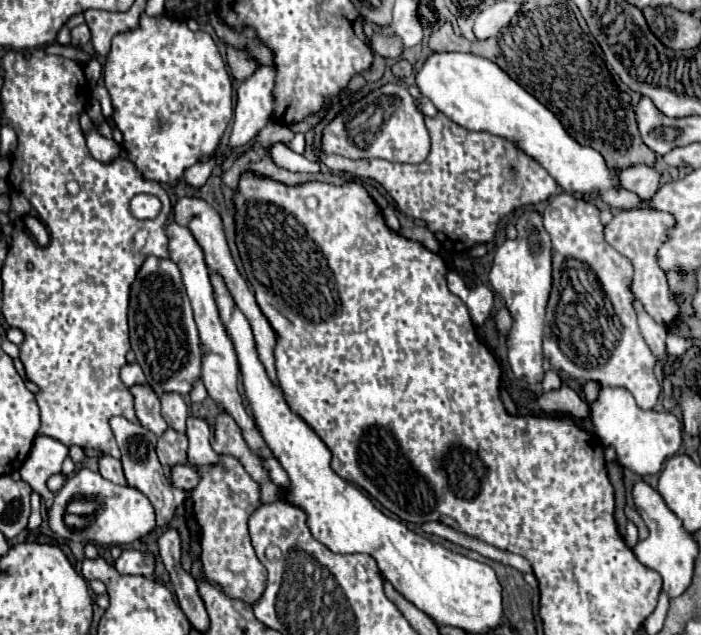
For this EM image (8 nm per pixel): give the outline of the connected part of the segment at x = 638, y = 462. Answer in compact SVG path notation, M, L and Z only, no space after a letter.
M602 388L598 398L590 404L594 432L604 446L612 446L618 454L618 462L640 476L660 472L664 460L674 456L682 444L682 428L674 414L640 410L632 394L624 388Z

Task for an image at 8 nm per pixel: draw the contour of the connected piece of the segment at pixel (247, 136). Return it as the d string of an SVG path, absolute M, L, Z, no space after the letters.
M262 66L238 88L238 100L234 108L234 128L230 134L230 148L246 146L266 124L274 122L274 84L276 84L276 68Z

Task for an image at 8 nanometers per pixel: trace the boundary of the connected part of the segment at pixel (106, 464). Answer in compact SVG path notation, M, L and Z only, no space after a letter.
M102 454L98 458L98 472L108 478L110 482L116 482L116 484L126 484L126 478L122 474L122 464L118 458L112 458L112 456L106 456Z

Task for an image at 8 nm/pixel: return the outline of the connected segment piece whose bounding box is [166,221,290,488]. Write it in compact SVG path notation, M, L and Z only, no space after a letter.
M176 222L168 224L166 228L168 232L168 252L170 252L170 260L178 264L180 268L180 274L182 274L182 280L184 280L184 286L186 286L186 292L188 292L188 298L192 302L192 310L194 310L194 320L196 320L196 326L198 326L198 332L200 332L200 340L202 340L202 380L204 380L204 386L208 390L208 396L226 412L234 418L234 422L238 424L238 428L242 430L242 436L248 444L248 448L262 460L262 466L266 468L270 480L274 480L274 484L278 484L278 488L286 488L286 484L290 484L288 476L286 476L286 470L278 464L278 460L274 460L274 454L270 452L270 448L266 448L254 420L246 414L246 408L242 404L242 398L238 394L238 358L236 358L236 352L234 352L234 346L230 344L230 336L226 336L226 328L222 328L222 320L218 316L218 306L214 304L214 288L210 284L210 276L208 276L208 266L204 262L204 254L198 246L198 242L194 240L194 236L190 234L188 228L180 226Z

